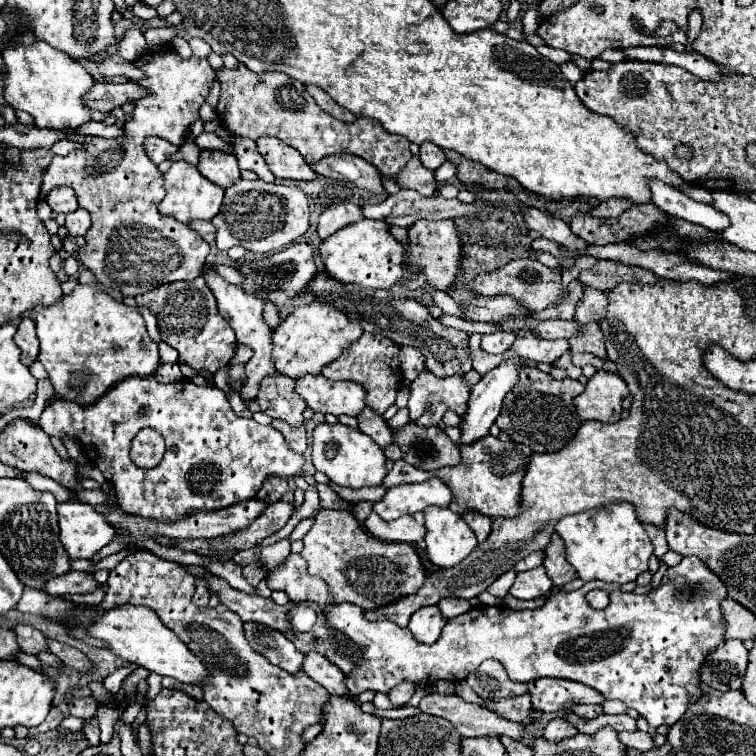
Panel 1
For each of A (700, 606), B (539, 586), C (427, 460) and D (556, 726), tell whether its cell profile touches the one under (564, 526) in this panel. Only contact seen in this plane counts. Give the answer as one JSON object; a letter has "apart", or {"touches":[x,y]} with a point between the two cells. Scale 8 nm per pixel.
{"A":{"touches":[597,579]},"B":"apart","C":"apart","D":"apart"}

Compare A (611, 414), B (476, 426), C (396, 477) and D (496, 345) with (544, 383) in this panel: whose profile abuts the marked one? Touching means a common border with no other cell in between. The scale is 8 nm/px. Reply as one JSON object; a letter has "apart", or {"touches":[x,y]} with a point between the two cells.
{"A":{"touches":[575,405]},"B":{"touches":[508,392]},"C":{"touches":[522,444]},"D":"apart"}

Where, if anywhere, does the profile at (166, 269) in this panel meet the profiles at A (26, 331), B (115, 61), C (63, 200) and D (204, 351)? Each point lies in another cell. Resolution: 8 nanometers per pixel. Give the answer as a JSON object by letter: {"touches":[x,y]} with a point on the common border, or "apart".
{"A":"apart","B":{"touches":[142,70]},"C":{"touches":[69,188]},"D":{"touches":[167,282]}}

